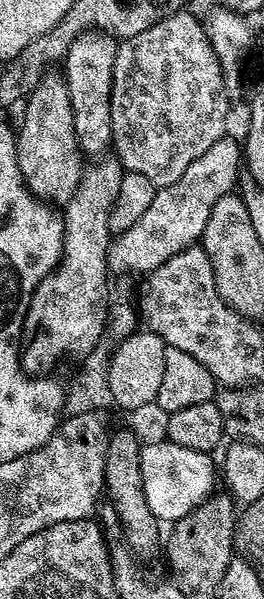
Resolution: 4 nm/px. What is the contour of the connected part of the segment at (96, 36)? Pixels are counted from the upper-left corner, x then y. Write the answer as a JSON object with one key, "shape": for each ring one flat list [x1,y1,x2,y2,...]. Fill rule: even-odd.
{"shape":[[85,31,75,37,66,50,66,84,73,107,73,119,79,148,85,154,96,153,112,136,112,72,116,63,117,38,99,31]]}

